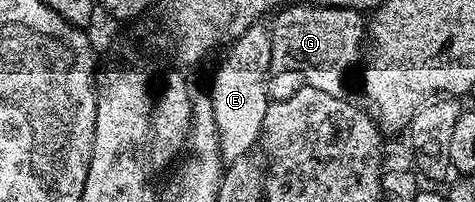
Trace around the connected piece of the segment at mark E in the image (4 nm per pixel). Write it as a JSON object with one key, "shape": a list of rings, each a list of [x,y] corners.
{"shape":[[[256,22],[236,38],[218,65],[209,96],[215,115],[216,132],[219,133],[220,153],[224,162],[248,155],[260,140],[263,117],[270,105],[267,93],[267,72],[270,70],[270,30],[262,22]]]}

